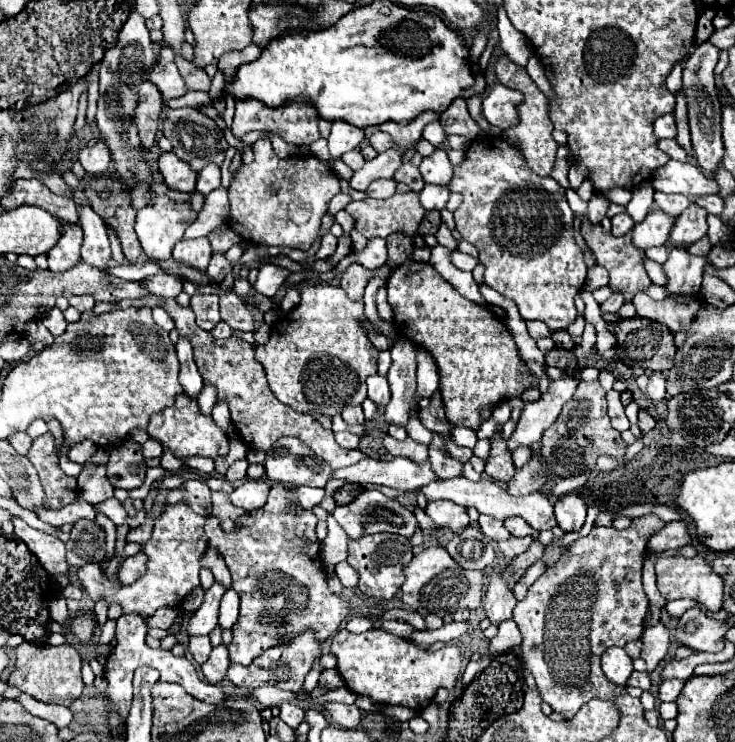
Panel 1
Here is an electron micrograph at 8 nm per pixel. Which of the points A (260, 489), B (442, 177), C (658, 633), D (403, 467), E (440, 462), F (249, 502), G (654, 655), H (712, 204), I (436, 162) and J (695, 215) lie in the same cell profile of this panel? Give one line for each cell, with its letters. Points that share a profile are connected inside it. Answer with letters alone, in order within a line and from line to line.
A F
B I
C G
D
E
H
J

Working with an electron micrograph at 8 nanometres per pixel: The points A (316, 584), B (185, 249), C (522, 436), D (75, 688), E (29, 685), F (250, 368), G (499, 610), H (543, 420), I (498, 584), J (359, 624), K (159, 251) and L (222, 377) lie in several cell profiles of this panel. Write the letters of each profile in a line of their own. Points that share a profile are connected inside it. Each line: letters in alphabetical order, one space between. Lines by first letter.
A
B
C H
D E
F L
G I
J
K

